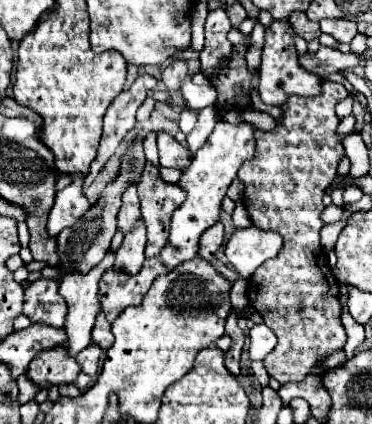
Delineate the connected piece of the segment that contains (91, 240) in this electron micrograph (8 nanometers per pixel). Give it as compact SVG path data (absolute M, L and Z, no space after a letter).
M134 139L130 143L130 153L134 159L134 163L124 163L120 173L106 183L106 187L102 189L102 195L100 199L80 217L80 221L76 221L72 227L66 227L60 235L58 235L58 251L60 251L60 267L64 267L64 271L70 271L70 269L80 269L82 273L86 273L88 269L92 269L94 265L98 265L108 247L110 247L110 241L116 233L116 215L118 215L118 209L120 209L120 199L122 199L122 193L134 185L138 181L138 175L134 175L132 171L142 171L142 167L146 165L146 159L144 159L144 149L142 149L142 141L140 139Z

